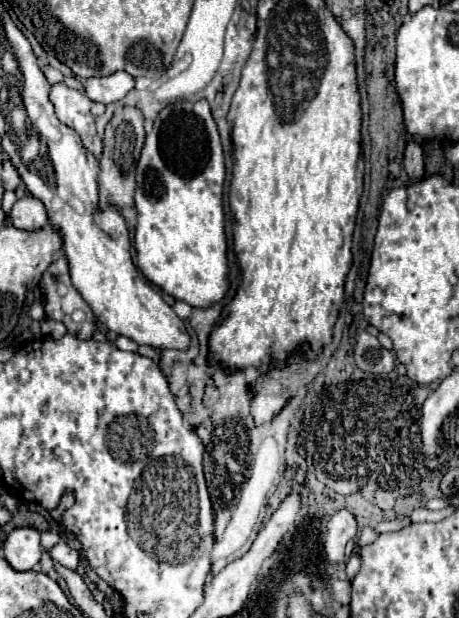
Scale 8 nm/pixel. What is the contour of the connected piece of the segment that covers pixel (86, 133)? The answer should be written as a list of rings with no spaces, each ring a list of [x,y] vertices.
[[[54,84],[50,88],[50,102],[56,108],[56,116],[62,124],[70,126],[72,130],[78,132],[78,136],[82,138],[84,146],[96,156],[100,158],[102,154],[102,140],[96,134],[96,126],[94,126],[94,118],[90,114],[90,106],[92,102],[78,90],[68,88],[66,84]]]

